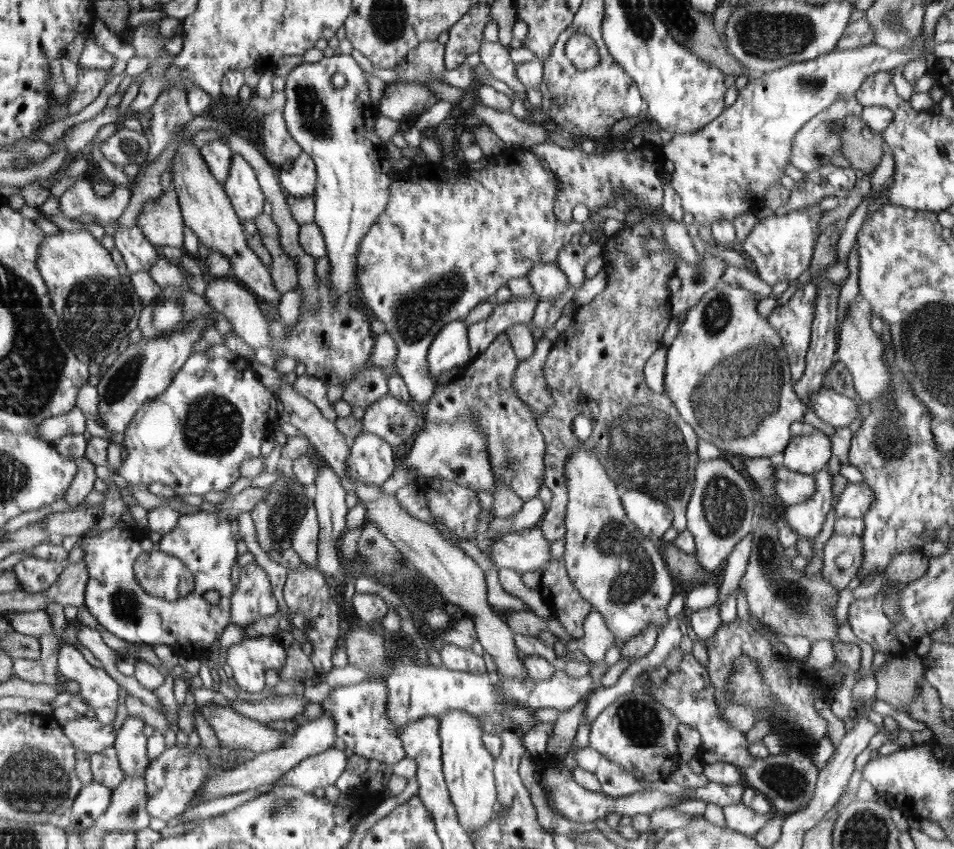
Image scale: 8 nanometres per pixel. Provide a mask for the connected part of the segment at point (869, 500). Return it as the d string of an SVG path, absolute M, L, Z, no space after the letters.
M849 483L834 506L836 518L864 518L874 501L874 493L866 483Z

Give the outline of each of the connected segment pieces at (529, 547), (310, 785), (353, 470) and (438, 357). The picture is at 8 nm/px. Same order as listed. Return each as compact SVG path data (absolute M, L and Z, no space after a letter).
M539 527L495 534L490 560L499 569L508 568L522 575L549 565L550 545Z
M329 748L314 756L301 760L294 768L284 773L274 782L274 786L296 786L308 794L324 790L335 784L346 771L348 757L344 751Z
M363 432L351 444L347 474L364 484L382 484L393 472L392 446L375 434Z
M456 320L444 326L431 342L430 352L427 354L429 372L433 379L469 360L471 350L468 330L463 321Z

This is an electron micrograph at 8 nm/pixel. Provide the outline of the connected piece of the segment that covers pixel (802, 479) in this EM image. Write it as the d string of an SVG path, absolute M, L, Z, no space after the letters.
M779 460L775 461L775 467L777 468L776 492L786 505L800 504L814 496L817 484L812 475L788 470Z

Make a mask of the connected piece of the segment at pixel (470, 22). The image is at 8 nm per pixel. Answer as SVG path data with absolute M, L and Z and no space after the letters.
M479 3L452 26L449 30L450 40L445 45L445 69L455 70L465 64L468 56L479 52L488 20L492 20L491 5Z

